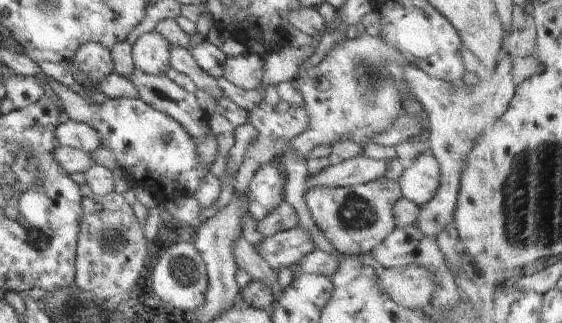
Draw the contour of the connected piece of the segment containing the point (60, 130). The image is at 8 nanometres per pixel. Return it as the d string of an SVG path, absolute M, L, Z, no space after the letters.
M69 119L66 124L61 124L54 130L54 136L59 145L80 148L88 153L93 153L100 147L100 134L84 122Z

